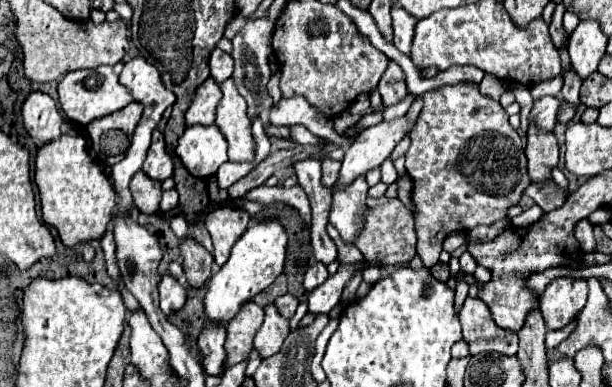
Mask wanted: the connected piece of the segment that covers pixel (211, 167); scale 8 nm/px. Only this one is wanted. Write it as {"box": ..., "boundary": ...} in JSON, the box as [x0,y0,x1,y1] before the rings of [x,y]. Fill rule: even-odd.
{"box":[176,125,228,177],"boundary":[[[192,125],[178,139],[176,155],[194,177],[210,177],[228,161],[228,141],[216,125]]]}

